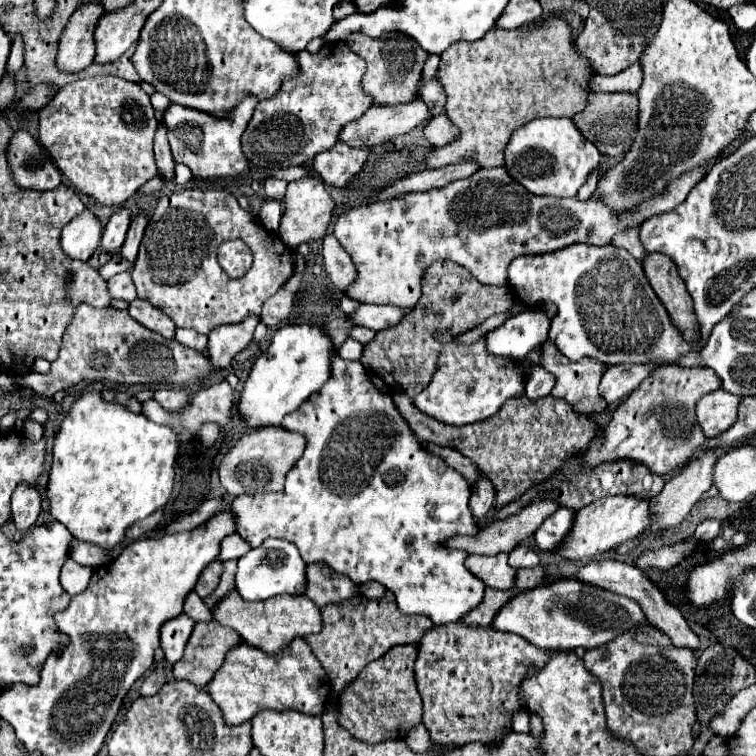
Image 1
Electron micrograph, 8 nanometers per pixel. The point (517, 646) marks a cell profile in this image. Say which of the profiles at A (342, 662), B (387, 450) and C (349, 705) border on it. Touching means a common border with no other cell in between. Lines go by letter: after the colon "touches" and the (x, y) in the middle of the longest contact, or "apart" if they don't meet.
A: touches (423, 634)
B: touches (447, 623)
C: touches (416, 683)

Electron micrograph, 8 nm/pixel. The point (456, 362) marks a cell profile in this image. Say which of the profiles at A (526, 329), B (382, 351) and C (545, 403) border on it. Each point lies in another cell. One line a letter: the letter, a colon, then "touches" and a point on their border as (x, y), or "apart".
A: touches (494, 354)
B: touches (436, 366)
C: touches (464, 424)

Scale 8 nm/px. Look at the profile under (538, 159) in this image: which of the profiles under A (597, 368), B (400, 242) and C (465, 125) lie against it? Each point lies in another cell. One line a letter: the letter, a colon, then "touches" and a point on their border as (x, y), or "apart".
A: apart
B: touches (534, 193)
C: touches (525, 125)

